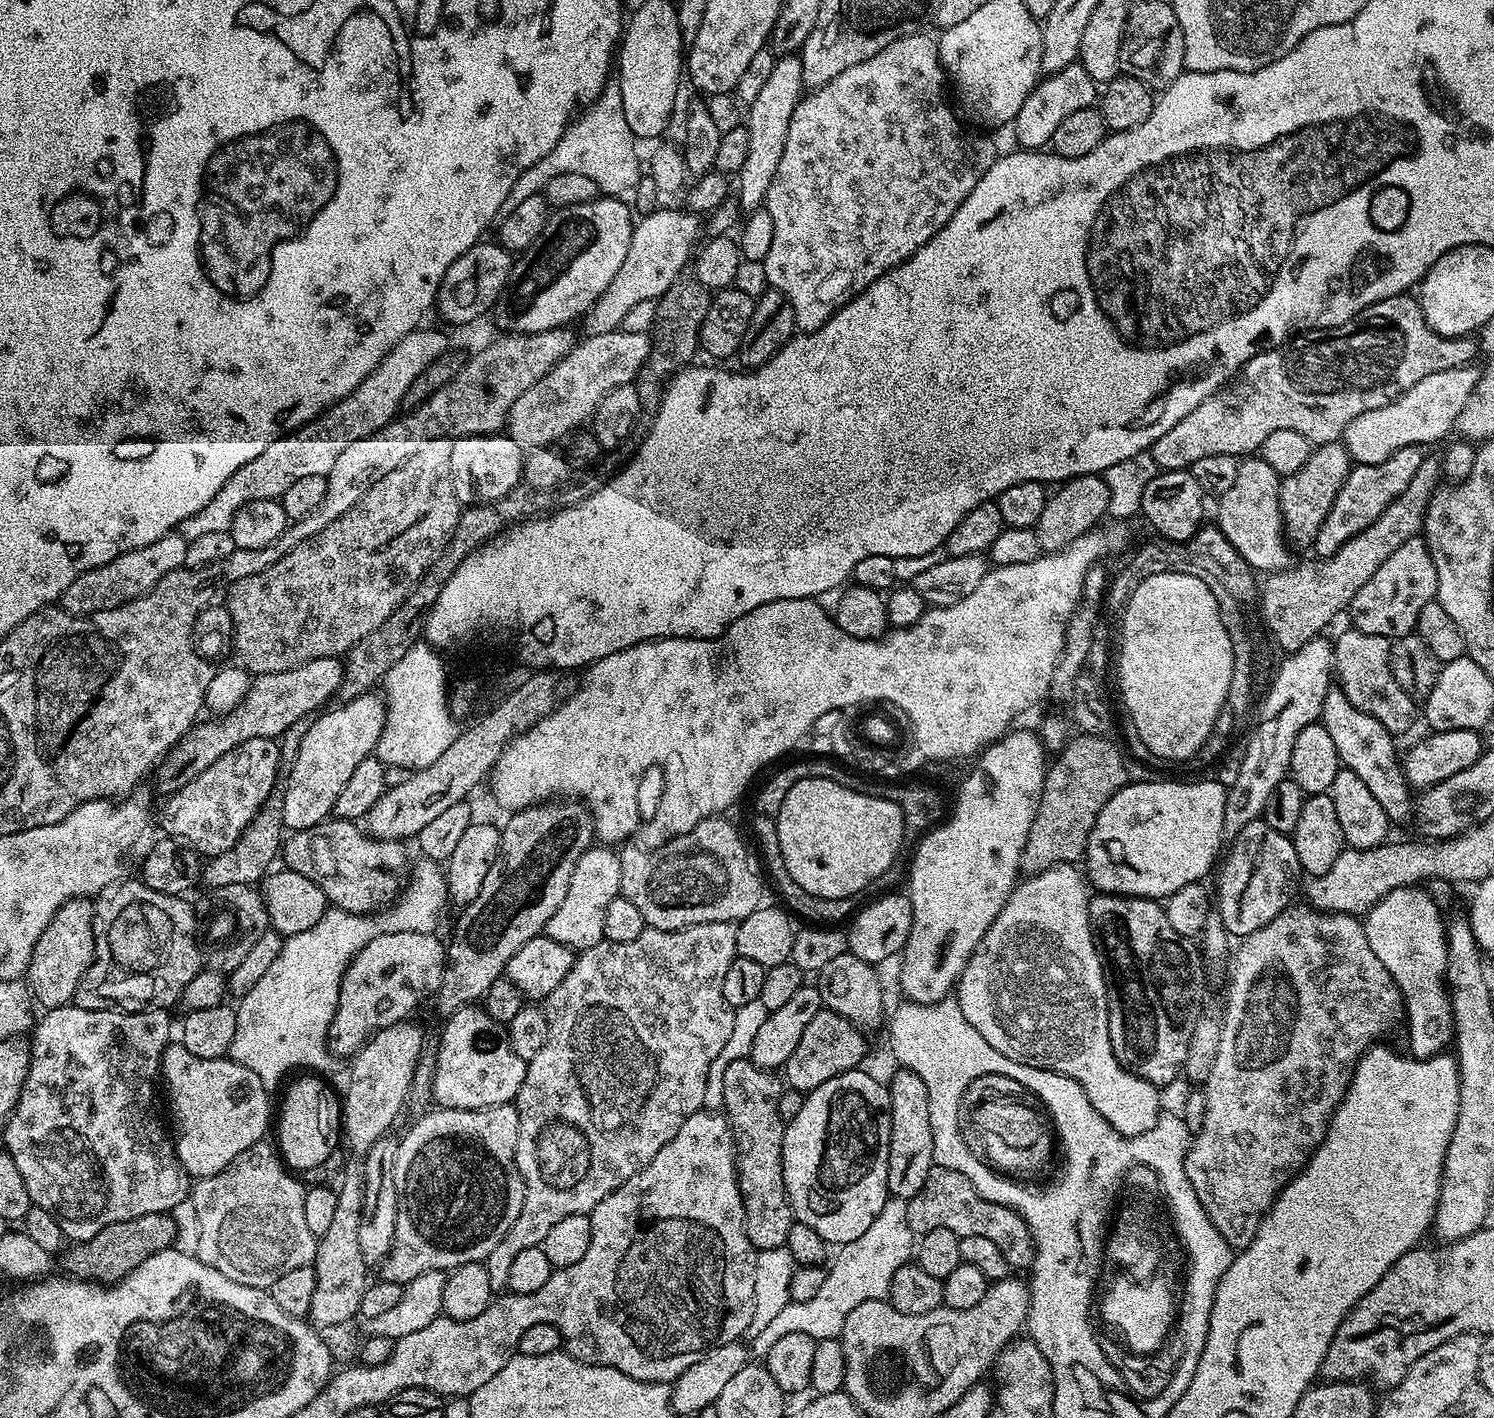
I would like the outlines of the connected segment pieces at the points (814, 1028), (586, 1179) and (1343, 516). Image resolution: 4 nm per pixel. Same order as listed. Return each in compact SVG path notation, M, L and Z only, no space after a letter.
M822 1010L814 1014L814 1019L806 1026L790 1061L791 1091L807 1094L822 1086L822 1082L830 1082L830 1078L838 1074L859 1069L864 1060L864 1038L863 1031L836 1012Z
M702 922L701 924L692 924L689 928L679 928L673 932L645 927L644 932L638 934L638 938L634 938L634 942L610 942L609 940L603 939L599 944L583 949L583 951L573 959L572 965L570 966L570 974L566 974L566 978L562 978L562 982L558 982L558 986L555 990L552 991L547 1000L543 1001L542 1007L546 1014L546 1022L548 1023L546 1046L542 1046L542 1050L538 1050L538 1054L534 1054L534 1058L528 1061L526 1078L522 1082L522 1086L518 1090L514 1101L516 1113L518 1114L516 1165L524 1179L524 1201L522 1202L522 1210L518 1214L514 1226L510 1226L510 1230L506 1230L502 1242L498 1242L498 1246L494 1246L494 1250L490 1250L490 1254L488 1255L486 1263L493 1289L500 1290L507 1285L510 1265L514 1263L514 1257L519 1254L520 1251L541 1247L546 1238L546 1233L550 1231L550 1226L555 1226L557 1222L562 1222L562 1218L566 1218L570 1214L592 1213L594 1206L598 1206L598 1202L602 1202L602 1198L606 1198L611 1192L621 1188L631 1176L641 1172L641 1170L652 1161L654 1154L658 1154L658 1150L662 1150L662 1146L666 1146L666 1142L670 1142L670 1138L674 1138L674 1134L678 1134L678 1130L682 1130L682 1122L686 1122L686 1118L690 1118L695 1112L701 1111L701 1109L704 1108L706 1078L710 1070L710 1062L714 1062L714 1058L718 1058L718 1054L722 1054L722 1046L726 1046L726 1041L730 1038L730 1030L734 1030L734 1010L726 1002L726 998L722 998L722 978L726 978L726 970L730 970L730 962L736 959L736 957L736 924L733 922Z
M1419 447L1403 448L1390 458L1377 464L1356 464L1344 479L1343 486L1334 498L1334 506L1330 506L1330 514L1322 522L1316 535L1314 552L1317 557L1328 557L1337 552L1347 540L1354 538L1362 530L1366 530L1410 486L1410 478L1418 470L1418 466L1426 459Z

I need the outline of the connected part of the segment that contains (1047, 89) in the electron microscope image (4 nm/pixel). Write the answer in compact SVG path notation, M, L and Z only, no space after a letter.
M1079 62L1066 66L1062 70L1045 75L1037 83L1036 89L1029 94L1026 102L1022 102L1022 110L1018 110L1014 121L1016 140L1021 149L1040 150L1051 141L1054 130L1070 114L1077 110L1093 107L1098 100L1098 85L1086 74Z

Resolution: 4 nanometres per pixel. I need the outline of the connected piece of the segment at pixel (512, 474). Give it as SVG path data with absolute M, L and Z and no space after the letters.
M507 434L455 437L450 450L450 466L454 478L454 490L461 505L494 504L497 500L505 500L506 497L513 495L519 489L516 487L522 484L525 455L525 449L520 448L518 442L514 442L514 438L510 438Z

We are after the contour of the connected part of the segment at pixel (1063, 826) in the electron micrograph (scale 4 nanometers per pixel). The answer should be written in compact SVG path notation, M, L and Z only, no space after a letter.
M1073 735L1055 755L1053 760L1056 761L1047 765L1036 817L1022 850L1021 873L1045 872L1057 864L1079 861L1088 848L1090 830L1094 830L1102 806L1129 783L1128 768L1119 750L1108 741L1110 739L1103 735L1077 735Z

